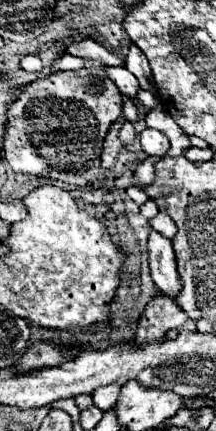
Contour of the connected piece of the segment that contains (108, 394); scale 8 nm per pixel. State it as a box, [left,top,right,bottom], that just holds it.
[93,383,119,411]

